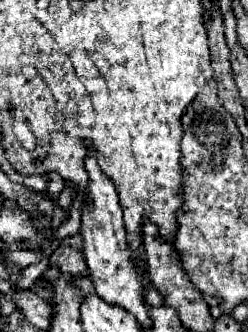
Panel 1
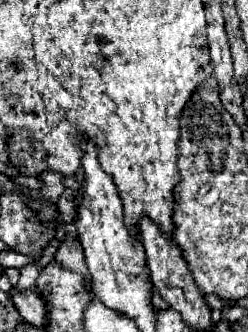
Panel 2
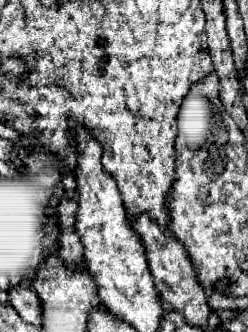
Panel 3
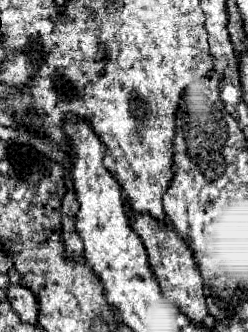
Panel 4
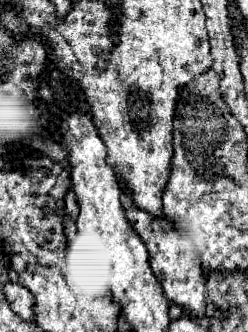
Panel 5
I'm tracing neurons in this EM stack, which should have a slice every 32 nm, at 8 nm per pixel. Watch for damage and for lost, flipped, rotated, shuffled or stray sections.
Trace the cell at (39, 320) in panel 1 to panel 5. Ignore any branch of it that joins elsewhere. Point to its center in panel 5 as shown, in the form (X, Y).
(22, 302)

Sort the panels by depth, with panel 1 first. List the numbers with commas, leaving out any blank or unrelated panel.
1, 2, 3, 4, 5

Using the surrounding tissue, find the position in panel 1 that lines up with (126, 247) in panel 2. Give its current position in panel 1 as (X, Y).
(126, 247)

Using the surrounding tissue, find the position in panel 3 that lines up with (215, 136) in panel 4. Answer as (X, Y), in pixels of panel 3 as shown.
(215, 136)

